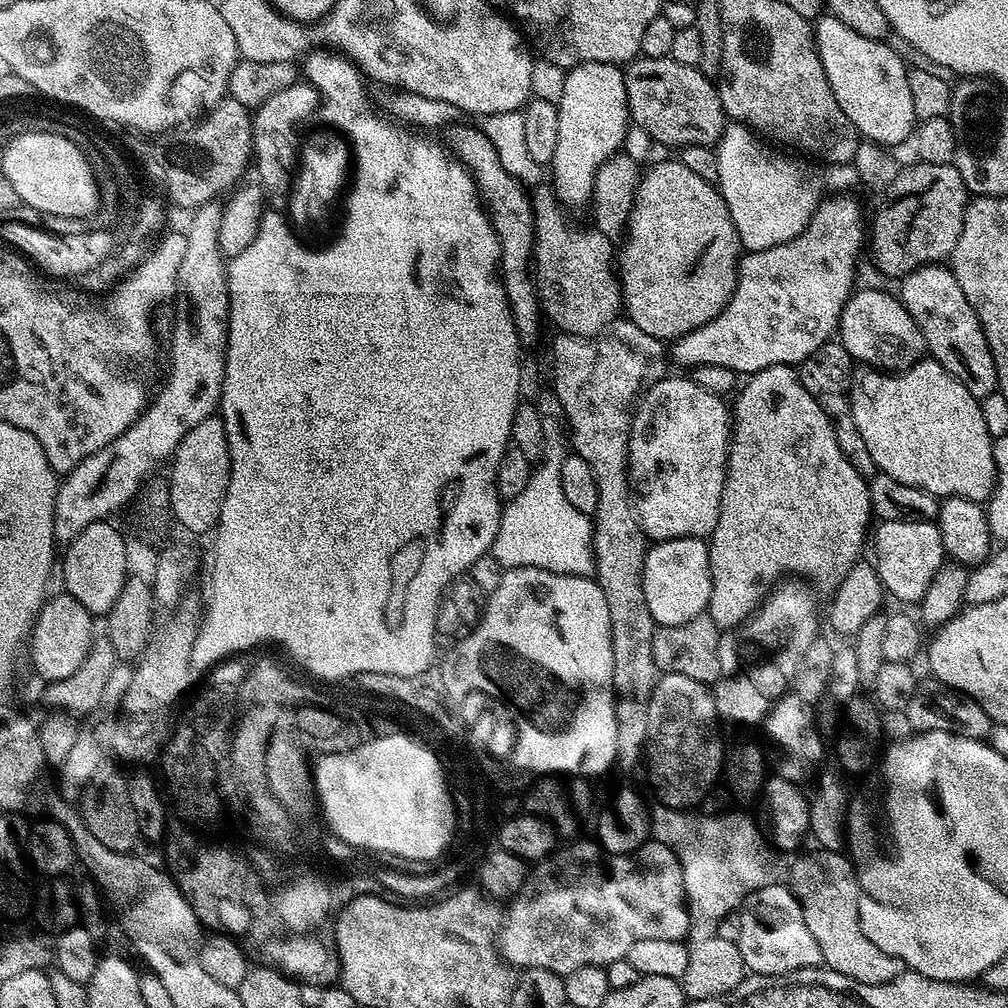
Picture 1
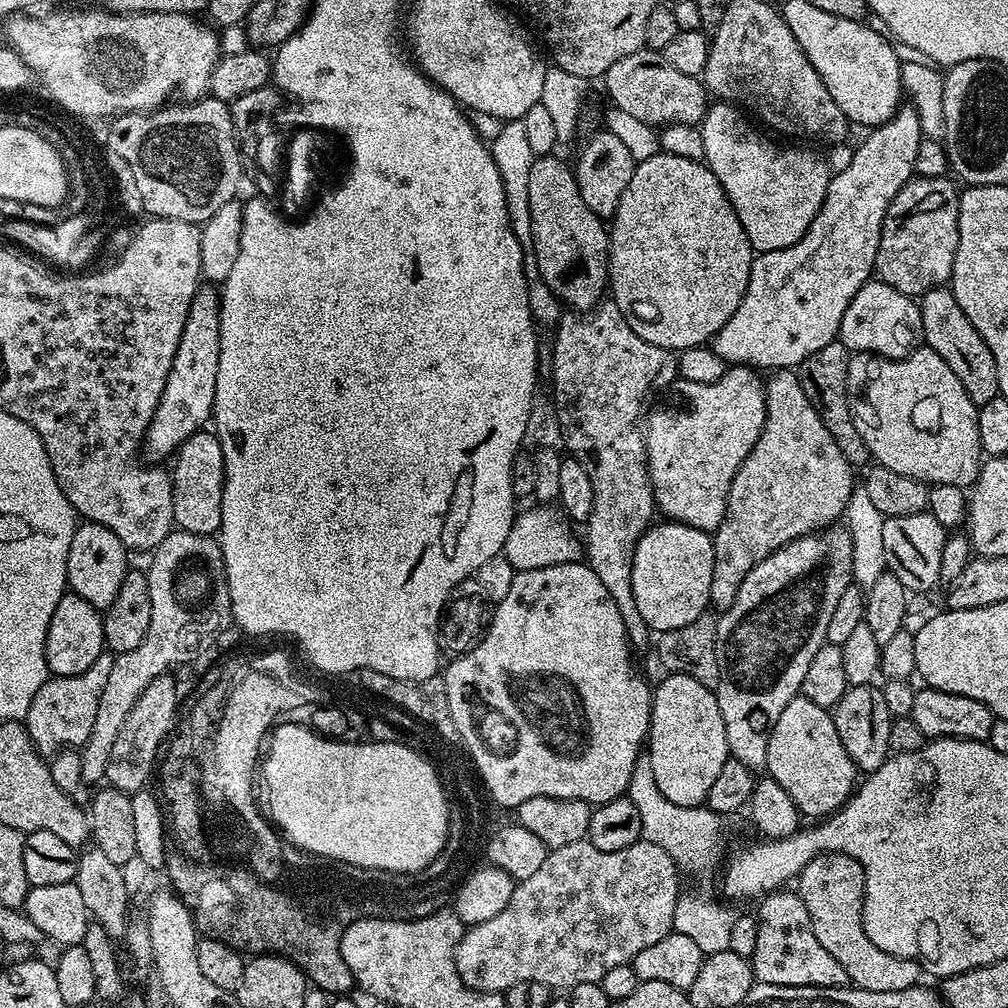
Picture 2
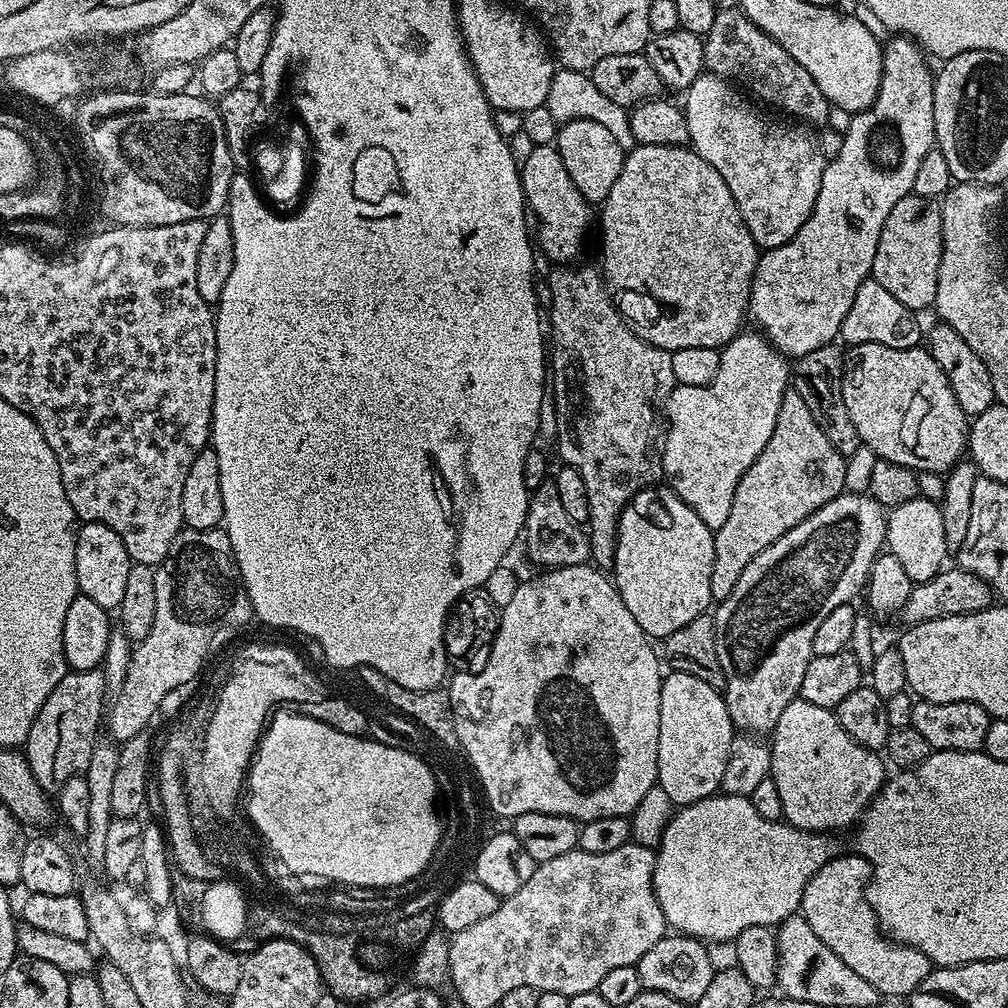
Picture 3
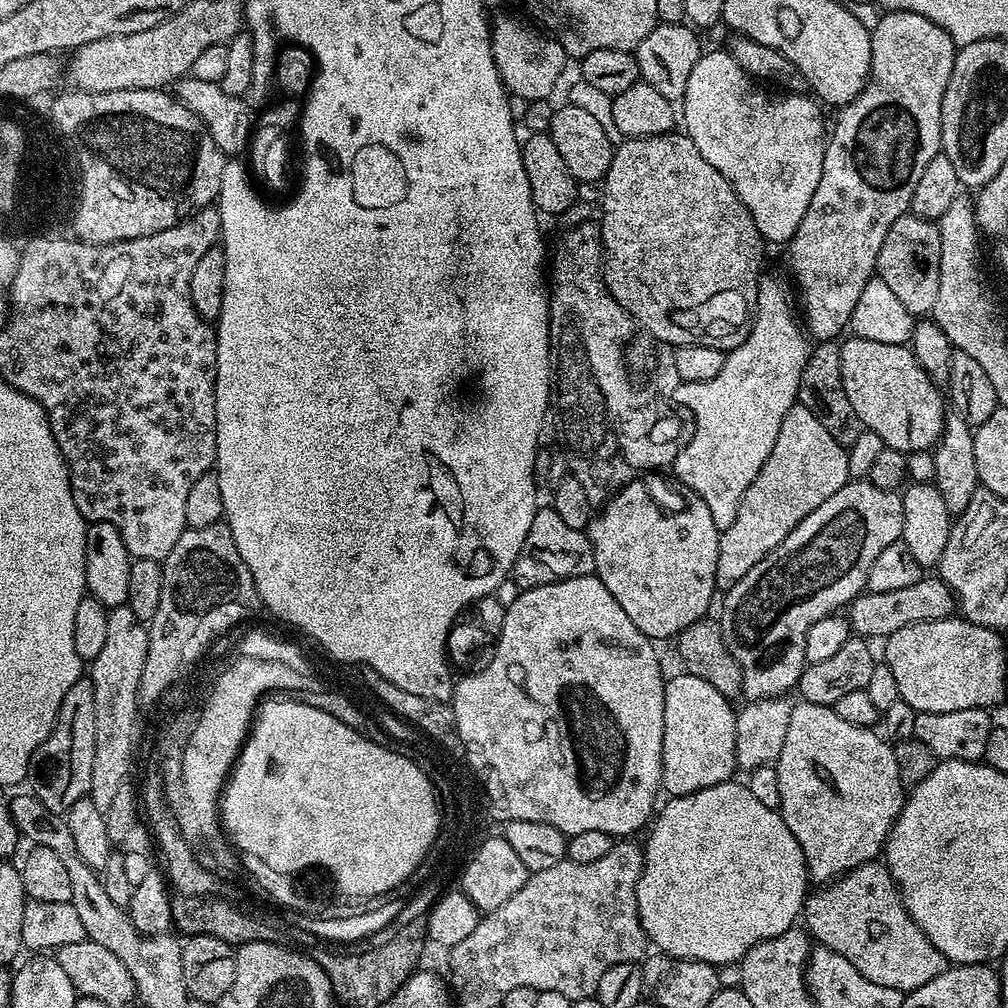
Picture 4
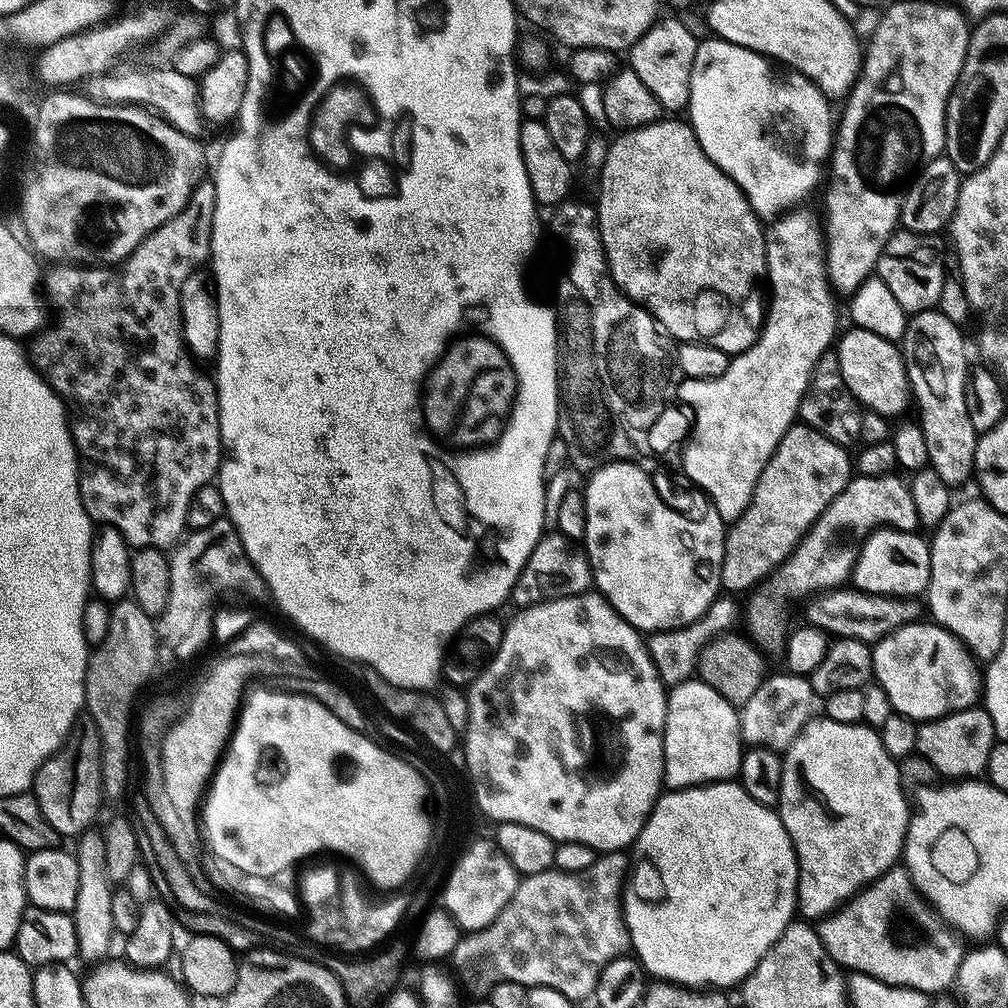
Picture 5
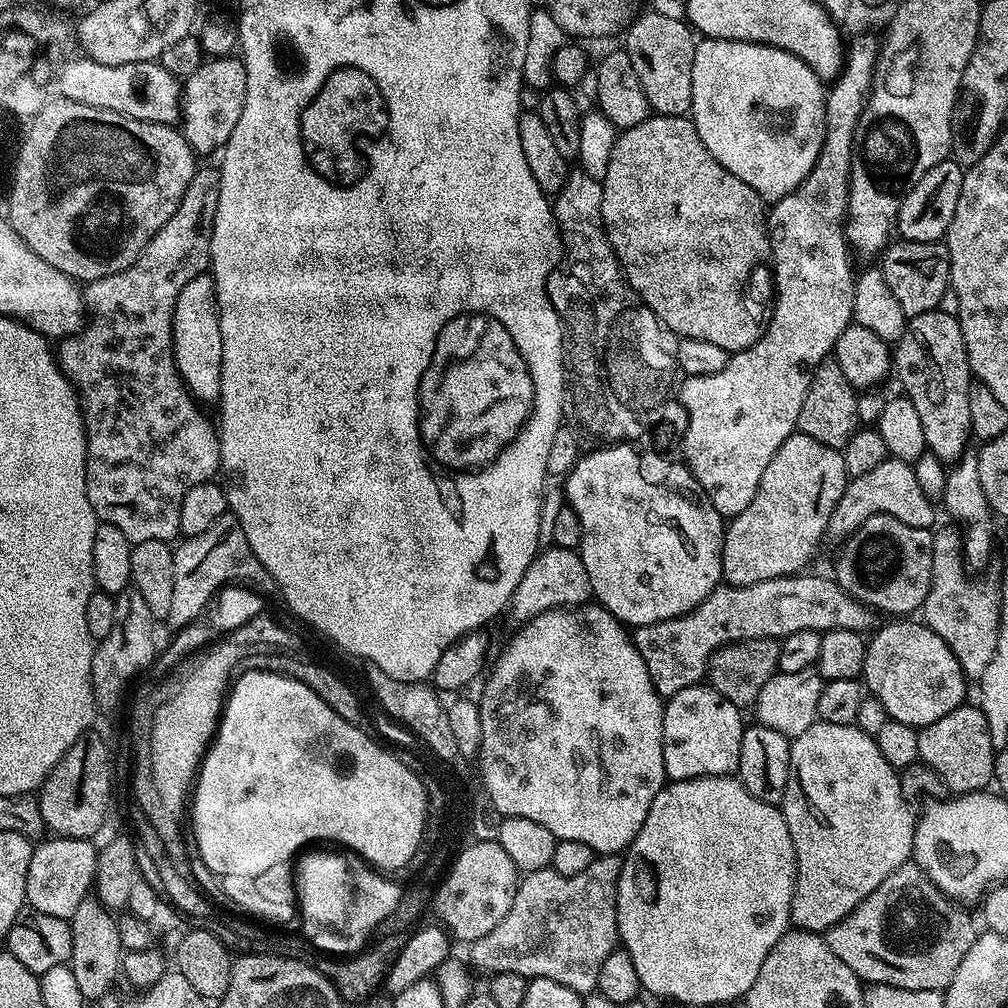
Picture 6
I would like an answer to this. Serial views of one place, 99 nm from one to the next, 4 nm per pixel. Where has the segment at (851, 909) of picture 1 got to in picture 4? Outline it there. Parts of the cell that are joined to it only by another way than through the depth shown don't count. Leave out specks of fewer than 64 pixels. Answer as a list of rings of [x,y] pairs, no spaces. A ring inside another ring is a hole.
[[[879,859],[809,891],[802,909],[802,924],[819,947],[842,954],[862,978],[870,978],[870,982],[878,982],[878,986],[890,986],[890,990],[905,994],[918,990],[918,986],[926,986],[930,978],[938,978],[946,967],[938,946],[922,934],[904,909],[900,889],[887,863]]]

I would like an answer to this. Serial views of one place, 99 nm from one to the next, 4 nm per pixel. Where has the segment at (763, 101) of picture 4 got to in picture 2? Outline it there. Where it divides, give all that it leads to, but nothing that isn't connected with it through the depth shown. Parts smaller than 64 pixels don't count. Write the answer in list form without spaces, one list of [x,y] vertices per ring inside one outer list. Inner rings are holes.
[[[713,103],[698,125],[704,143],[704,160],[718,178],[722,190],[726,190],[728,200],[734,206],[734,214],[738,214],[738,222],[742,222],[742,230],[746,230],[746,238],[757,253],[794,246],[794,242],[798,242],[798,238],[806,234],[810,222],[814,222],[826,198],[830,179],[828,165],[812,152],[803,152],[800,148],[783,148],[782,145],[759,136],[748,125],[749,117],[739,107],[723,103]]]

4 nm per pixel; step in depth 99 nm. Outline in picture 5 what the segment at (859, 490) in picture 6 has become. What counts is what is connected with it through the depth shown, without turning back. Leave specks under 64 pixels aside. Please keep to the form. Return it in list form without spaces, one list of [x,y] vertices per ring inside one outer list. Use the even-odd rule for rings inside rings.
[[[853,475],[852,479],[822,510],[822,514],[808,528],[808,533],[800,539],[799,544],[792,549],[791,554],[780,564],[777,564],[774,571],[765,576],[755,588],[747,593],[748,601],[742,604],[742,624],[746,629],[746,635],[761,652],[765,654],[783,653],[784,644],[788,641],[788,634],[792,620],[792,604],[799,600],[807,601],[822,592],[831,592],[833,588],[839,588],[852,575],[852,568],[856,564],[856,559],[860,553],[860,546],[865,538],[877,528],[897,528],[903,532],[917,531],[920,519],[918,510],[914,510],[914,498],[912,497],[911,487],[899,480],[899,475],[890,476],[862,476]]]

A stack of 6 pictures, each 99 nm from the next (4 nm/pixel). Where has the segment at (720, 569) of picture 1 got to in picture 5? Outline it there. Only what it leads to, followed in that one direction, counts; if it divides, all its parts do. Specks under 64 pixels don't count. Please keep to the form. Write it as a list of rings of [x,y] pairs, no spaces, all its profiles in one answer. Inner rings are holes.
[[[797,422],[778,442],[766,470],[754,486],[750,506],[737,519],[731,521],[724,537],[724,557],[720,583],[729,593],[747,593],[765,576],[783,562],[808,528],[830,506],[834,498],[854,475],[854,464],[849,449],[830,442],[826,434],[814,430],[809,424]]]

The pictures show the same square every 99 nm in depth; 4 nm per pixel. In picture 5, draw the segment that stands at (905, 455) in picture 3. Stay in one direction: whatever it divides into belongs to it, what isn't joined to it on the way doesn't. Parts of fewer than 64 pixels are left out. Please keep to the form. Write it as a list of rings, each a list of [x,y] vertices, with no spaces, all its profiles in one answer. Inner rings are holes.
[[[855,326],[849,329],[845,336],[843,333],[839,337],[834,351],[850,394],[854,394],[856,401],[867,411],[876,412],[885,418],[893,418],[899,412],[906,411],[910,408],[910,389],[901,349],[893,341],[878,338],[878,334],[870,334],[870,330]]]

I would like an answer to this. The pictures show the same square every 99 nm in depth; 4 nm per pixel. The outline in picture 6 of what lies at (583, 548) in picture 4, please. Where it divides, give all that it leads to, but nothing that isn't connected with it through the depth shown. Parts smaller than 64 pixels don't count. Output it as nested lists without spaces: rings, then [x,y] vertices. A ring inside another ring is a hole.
[[[551,546],[537,551],[536,557],[532,559],[526,570],[526,574],[522,574],[522,582],[518,582],[510,601],[510,612],[517,616],[517,621],[527,622],[533,620],[538,614],[546,614],[559,608],[579,608],[592,599],[590,574],[586,574],[586,566],[582,562],[579,551]]]

